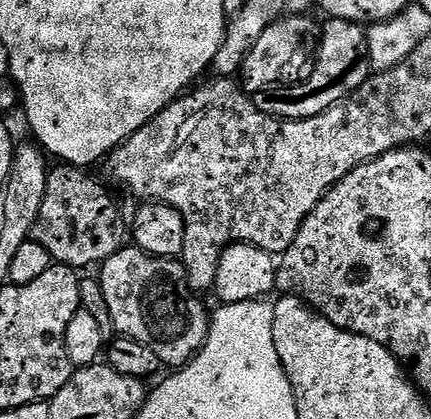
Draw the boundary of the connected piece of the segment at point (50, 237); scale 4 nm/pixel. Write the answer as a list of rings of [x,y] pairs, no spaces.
[[[57,165],[49,172],[47,193],[43,193],[43,206],[39,208],[39,217],[33,226],[32,242],[43,245],[47,253],[51,253],[54,264],[82,269],[93,267],[105,262],[120,251],[123,246],[121,240],[121,215],[117,212],[117,203],[109,196],[109,191],[97,179],[89,176],[88,170],[68,165]]]

